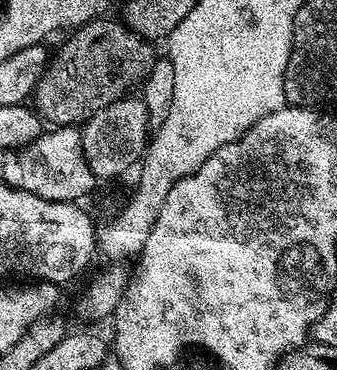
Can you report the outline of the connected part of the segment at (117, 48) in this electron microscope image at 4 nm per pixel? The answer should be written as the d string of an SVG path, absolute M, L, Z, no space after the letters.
M98 16L85 23L84 26L76 27L73 34L55 53L50 57L43 76L37 81L31 95L32 105L46 123L54 127L77 126L90 119L93 114L103 108L107 108L112 102L119 101L130 93L129 90L140 87L145 78L151 72L155 61L153 54L154 43L147 38L140 38L133 30L125 25L124 21L112 22L106 16Z

